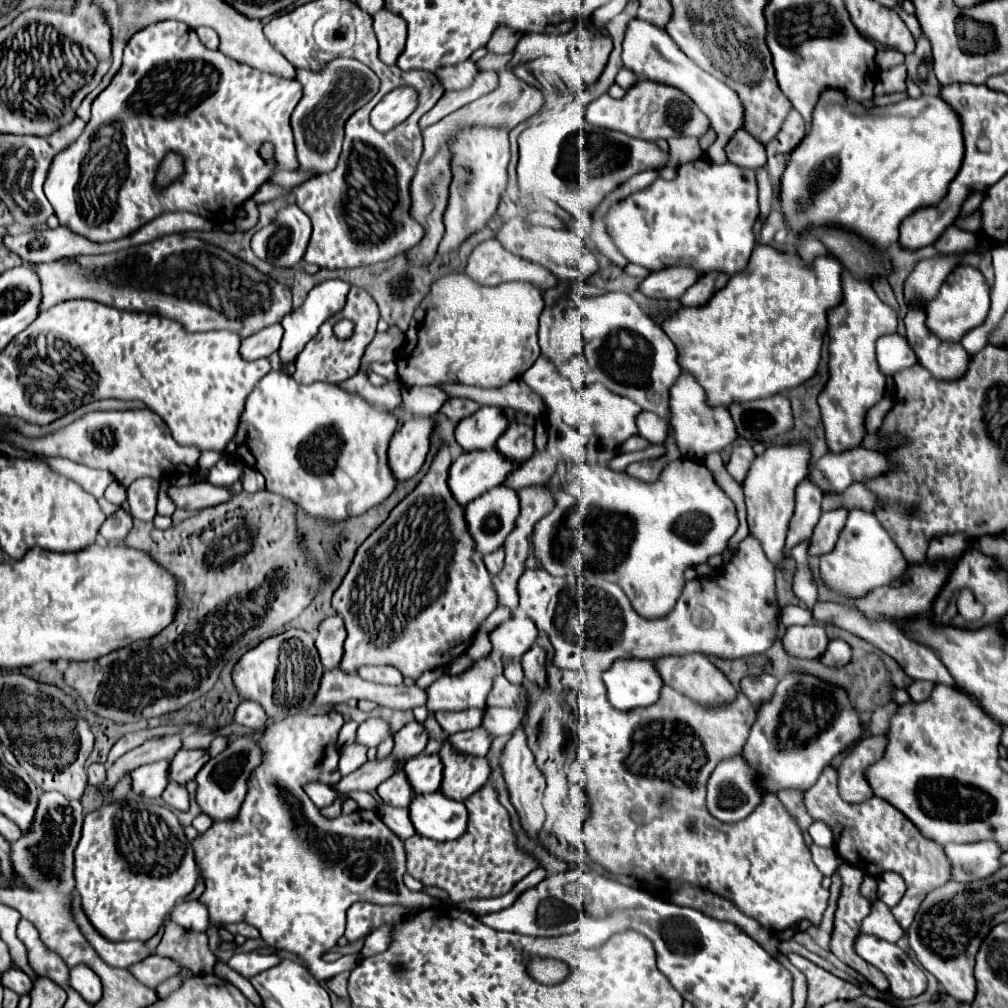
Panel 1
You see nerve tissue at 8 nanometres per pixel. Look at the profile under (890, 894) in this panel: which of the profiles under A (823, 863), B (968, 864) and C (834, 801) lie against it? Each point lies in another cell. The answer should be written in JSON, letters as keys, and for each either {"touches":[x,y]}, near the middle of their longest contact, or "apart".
{"A":"apart","B":"apart","C":{"touches":[902,880]}}

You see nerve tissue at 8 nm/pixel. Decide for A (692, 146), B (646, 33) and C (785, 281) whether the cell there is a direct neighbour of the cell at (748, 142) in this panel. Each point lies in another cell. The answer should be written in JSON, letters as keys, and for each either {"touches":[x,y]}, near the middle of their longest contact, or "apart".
{"A":"apart","B":{"touches":[728,141]},"C":"apart"}

